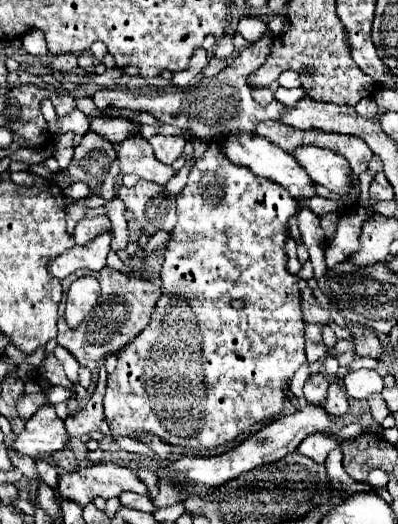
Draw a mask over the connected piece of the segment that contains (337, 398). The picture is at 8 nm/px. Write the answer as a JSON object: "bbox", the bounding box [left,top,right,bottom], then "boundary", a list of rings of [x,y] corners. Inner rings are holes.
{"bbox":[325,380,347,416],"boundary":[[[337,380],[329,384],[327,400],[325,400],[325,410],[331,416],[343,416],[347,412],[347,392],[345,392],[345,388]]]}

